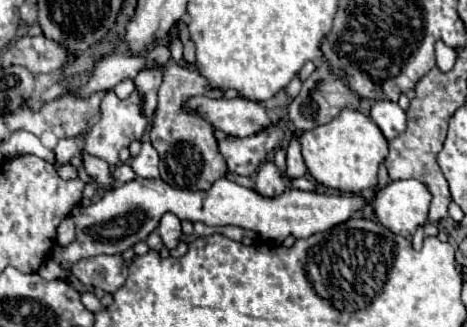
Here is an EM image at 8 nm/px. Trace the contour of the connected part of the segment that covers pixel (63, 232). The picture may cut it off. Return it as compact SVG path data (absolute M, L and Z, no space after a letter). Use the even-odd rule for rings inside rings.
M62 218L62 224L58 226L58 244L70 244L74 240L74 222L70 218Z

